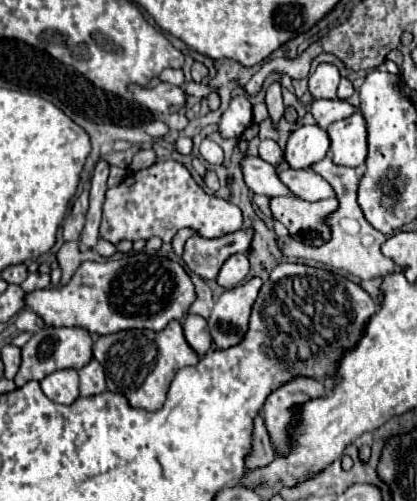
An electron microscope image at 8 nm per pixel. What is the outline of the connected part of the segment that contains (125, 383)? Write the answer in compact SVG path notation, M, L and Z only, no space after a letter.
M172 320L164 330L124 330L100 336L94 344L94 358L104 366L106 384L110 392L124 394L132 408L158 410L166 400L168 386L180 368L194 366L200 356L192 352L182 334L178 320Z

